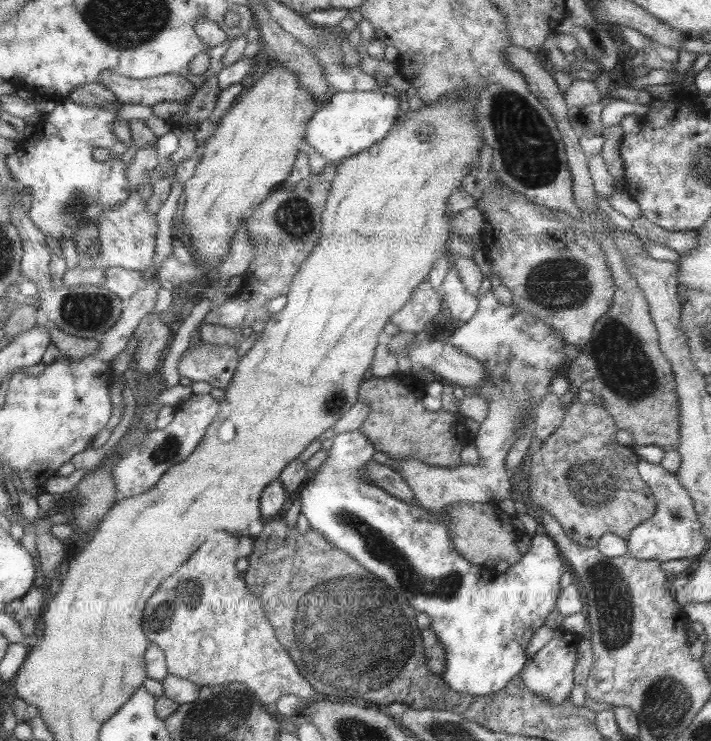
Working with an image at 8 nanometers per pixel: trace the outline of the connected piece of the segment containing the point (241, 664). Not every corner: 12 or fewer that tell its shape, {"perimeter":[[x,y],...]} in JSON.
{"perimeter":[[215,531],[145,602],[166,672],[263,707],[313,688]]}

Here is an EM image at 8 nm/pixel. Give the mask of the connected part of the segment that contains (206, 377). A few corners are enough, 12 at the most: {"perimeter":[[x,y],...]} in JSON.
{"perimeter":[[189,345],[177,374],[224,389],[240,346]]}

